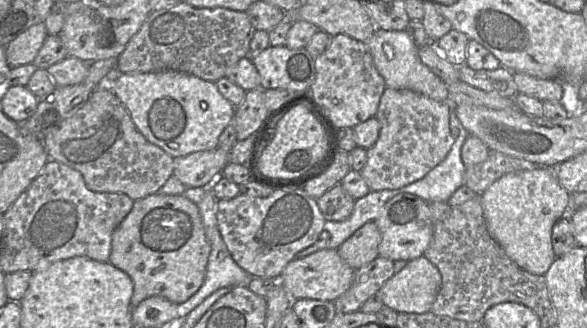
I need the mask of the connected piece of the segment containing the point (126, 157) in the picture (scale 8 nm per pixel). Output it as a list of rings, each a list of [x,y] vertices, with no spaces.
[[[109,85],[97,86],[76,112],[42,141],[49,160],[79,171],[94,192],[123,193],[133,201],[159,192],[174,170],[174,158],[149,142]]]

